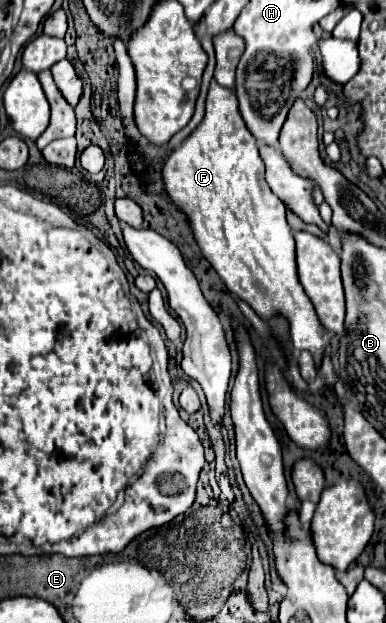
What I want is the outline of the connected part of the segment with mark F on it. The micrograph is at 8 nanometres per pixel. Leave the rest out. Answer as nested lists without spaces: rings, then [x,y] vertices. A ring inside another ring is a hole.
[[[216,80],[210,82],[206,96],[206,114],[198,128],[164,162],[162,180],[170,202],[182,214],[186,214],[202,256],[218,272],[228,290],[232,290],[244,302],[248,302],[254,308],[254,312],[258,312],[258,316],[262,316],[264,320],[272,320],[276,314],[286,316],[290,320],[292,346],[296,350],[308,350],[314,356],[316,364],[320,364],[320,358],[326,350],[326,344],[320,336],[322,324],[296,274],[294,238],[286,222],[286,208],[282,200],[278,200],[278,196],[270,192],[270,186],[264,180],[264,164],[258,154],[256,140],[248,132],[240,116],[238,98],[232,88],[220,86]]]

